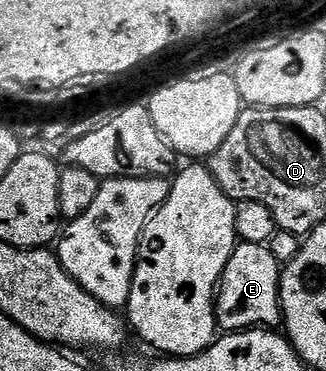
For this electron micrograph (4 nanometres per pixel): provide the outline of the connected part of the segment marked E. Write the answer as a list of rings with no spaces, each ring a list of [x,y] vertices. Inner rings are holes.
[[[238,243],[217,286],[217,327],[222,333],[246,332],[249,328],[277,330],[282,327],[282,267],[283,264],[276,260],[266,245]]]

